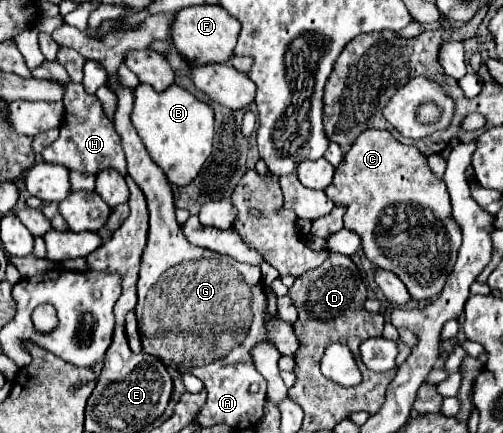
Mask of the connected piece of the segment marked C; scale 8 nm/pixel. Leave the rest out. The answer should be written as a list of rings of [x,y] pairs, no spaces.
[[[365,130],[345,154],[345,160],[341,162],[341,168],[335,170],[333,182],[325,188],[325,194],[335,204],[347,206],[343,216],[345,228],[359,234],[365,256],[377,268],[395,272],[401,278],[413,300],[427,300],[441,292],[453,264],[457,262],[461,228],[451,216],[451,200],[445,182],[433,176],[427,158],[415,146],[397,142],[387,130]]]

